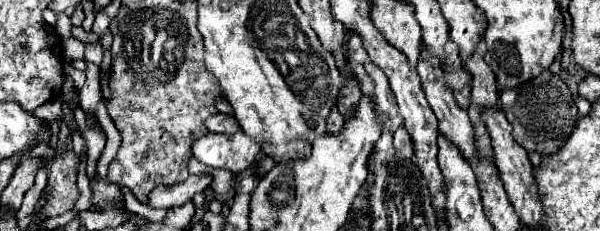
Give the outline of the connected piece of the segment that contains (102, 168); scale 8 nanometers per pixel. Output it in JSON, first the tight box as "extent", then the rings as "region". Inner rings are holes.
{"extent":[96,101,121,181],"region":[[[101,101],[96,108],[96,116],[106,133],[106,145],[97,161],[97,172],[99,176],[109,181],[107,178],[108,166],[115,157],[121,143],[121,135],[108,115],[105,104]]]}

